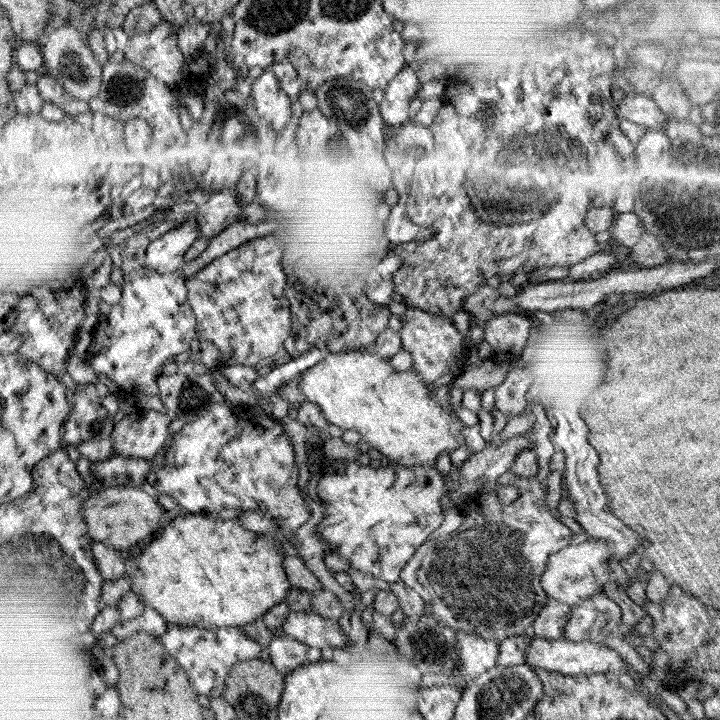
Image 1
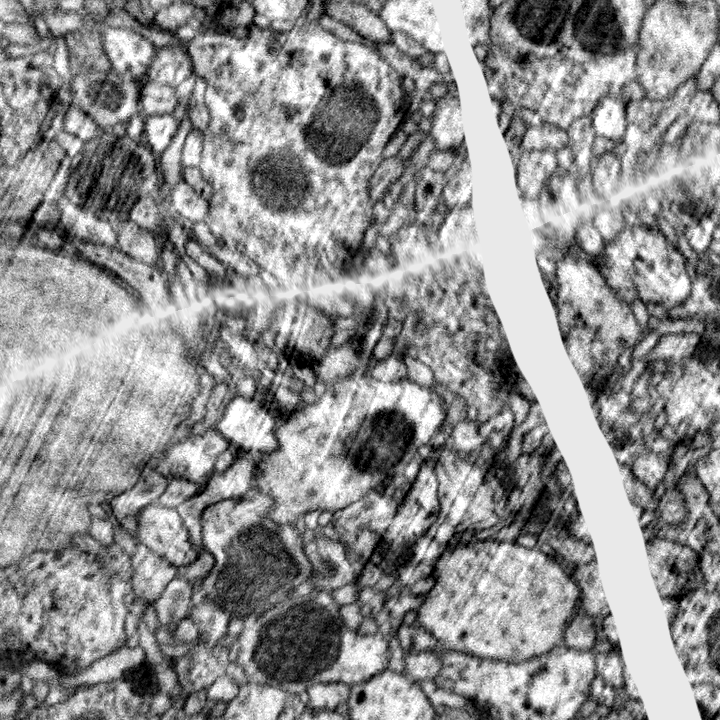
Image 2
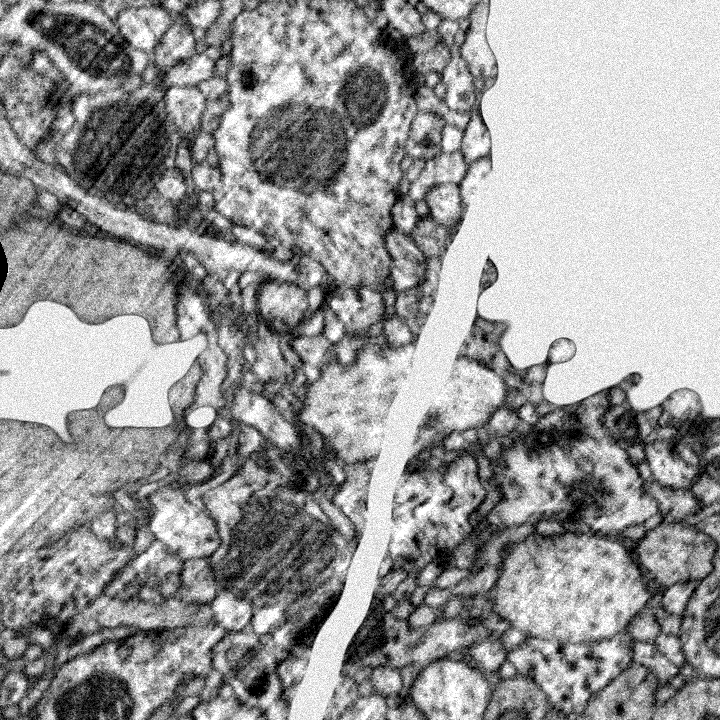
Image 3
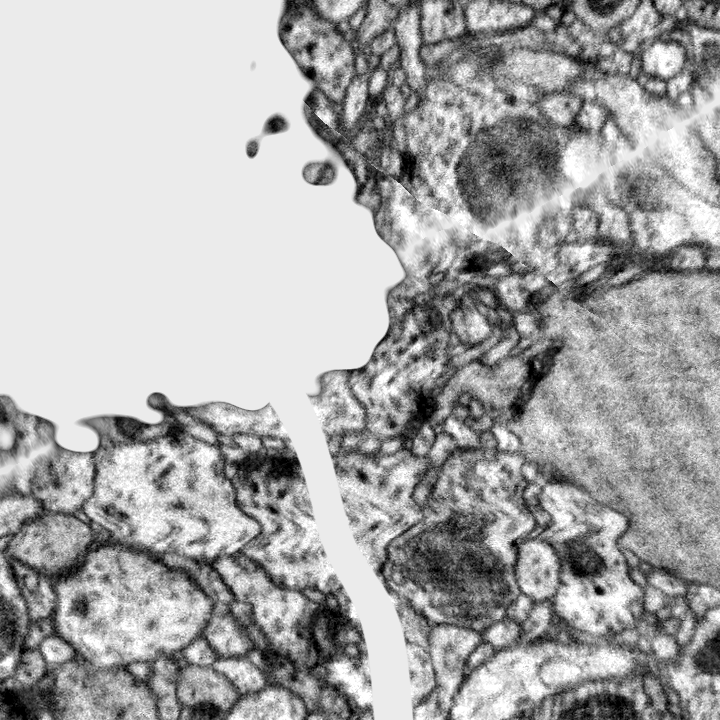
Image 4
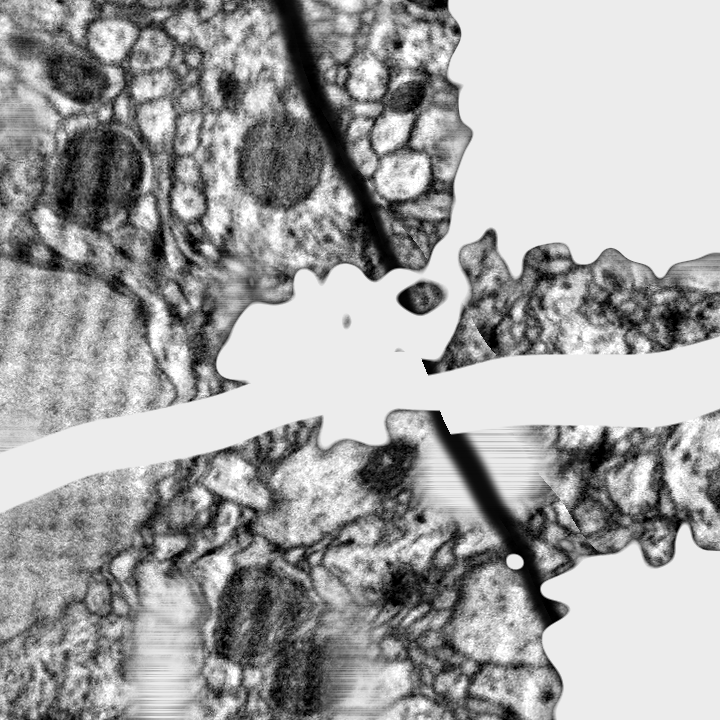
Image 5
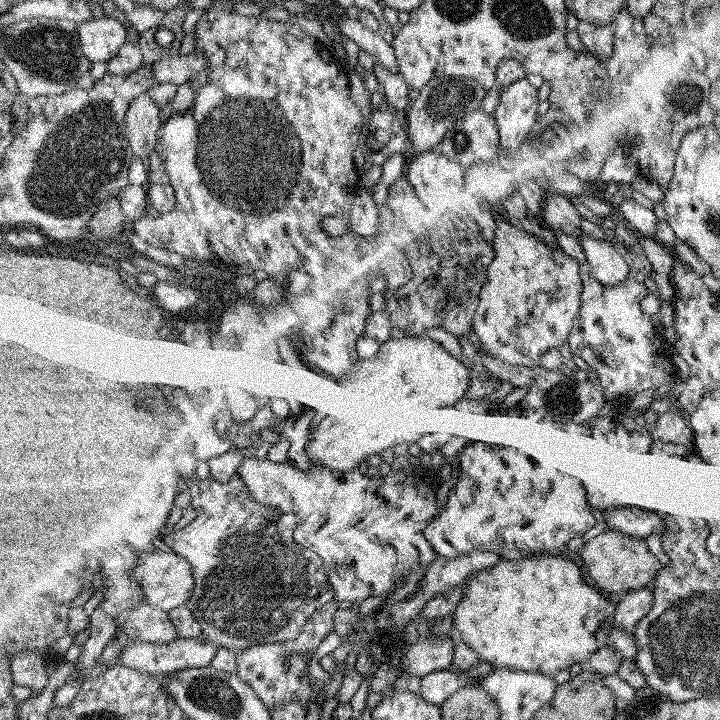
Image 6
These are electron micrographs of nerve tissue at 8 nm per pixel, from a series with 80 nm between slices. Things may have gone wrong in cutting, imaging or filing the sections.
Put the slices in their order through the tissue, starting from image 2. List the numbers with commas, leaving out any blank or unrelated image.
2, 5, 3, 1, 6, 4

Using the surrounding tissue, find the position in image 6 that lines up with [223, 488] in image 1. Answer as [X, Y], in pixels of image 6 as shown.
[517, 519]

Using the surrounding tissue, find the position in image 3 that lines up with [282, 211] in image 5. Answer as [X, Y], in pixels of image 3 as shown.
[296, 190]

